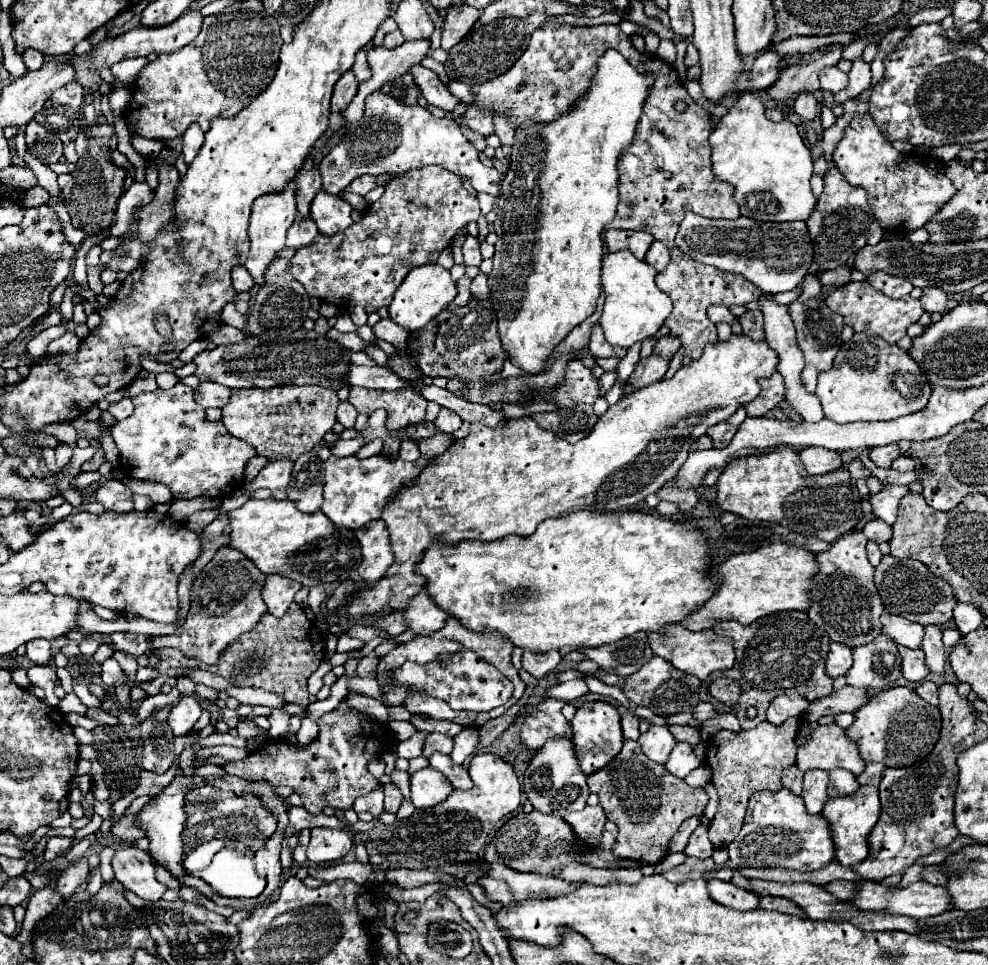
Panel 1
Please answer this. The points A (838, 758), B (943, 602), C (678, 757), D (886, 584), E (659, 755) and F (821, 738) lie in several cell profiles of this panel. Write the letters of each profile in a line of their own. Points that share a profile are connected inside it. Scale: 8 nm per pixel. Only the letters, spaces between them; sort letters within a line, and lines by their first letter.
A F
B D
C
E

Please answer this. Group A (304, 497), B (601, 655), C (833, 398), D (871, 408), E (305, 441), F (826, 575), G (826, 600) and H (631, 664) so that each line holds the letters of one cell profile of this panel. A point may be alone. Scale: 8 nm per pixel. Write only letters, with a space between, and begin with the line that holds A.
A
B H
C D
E
F G

